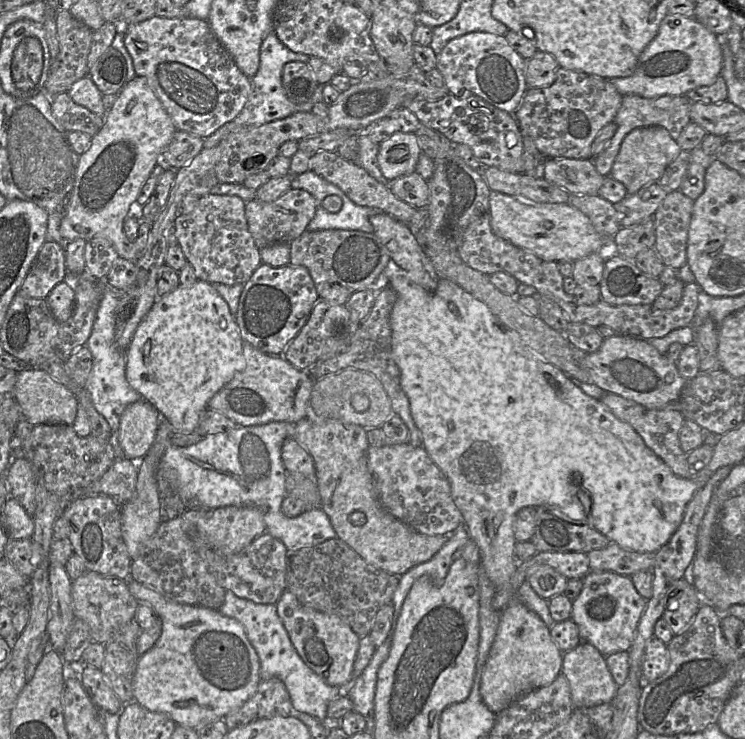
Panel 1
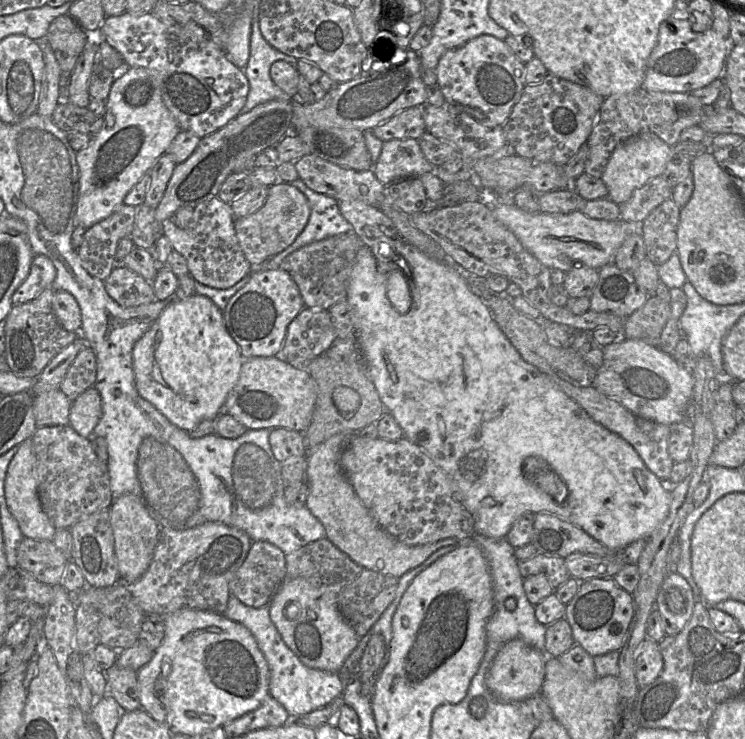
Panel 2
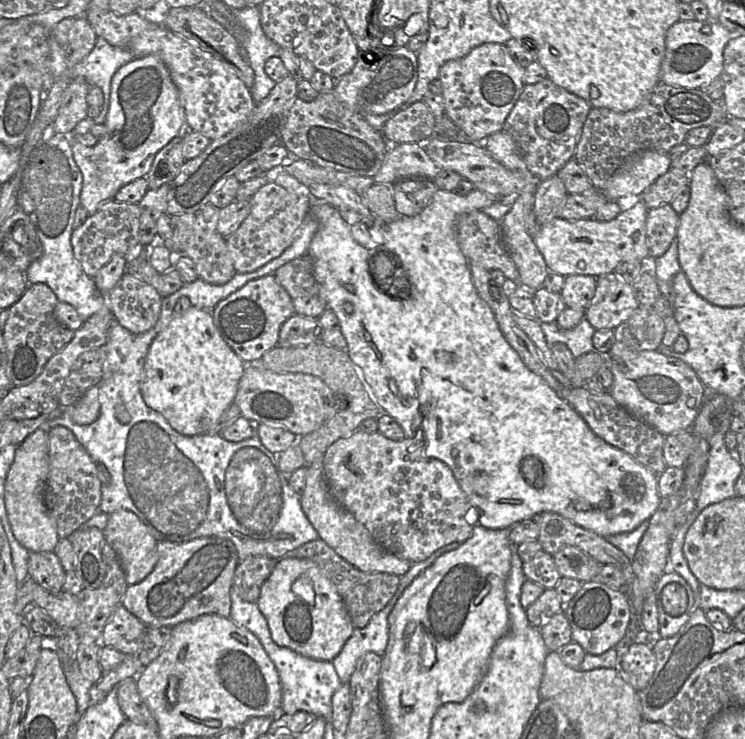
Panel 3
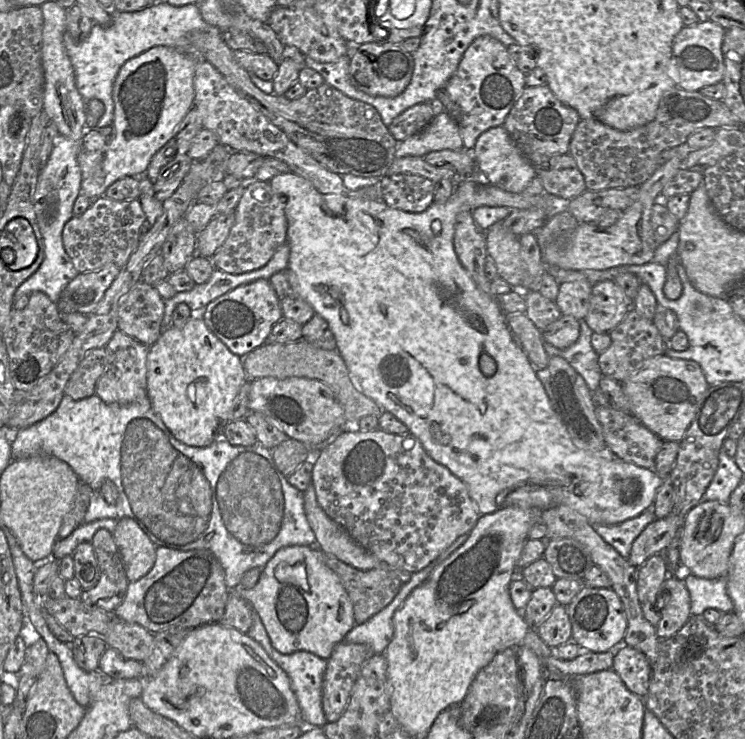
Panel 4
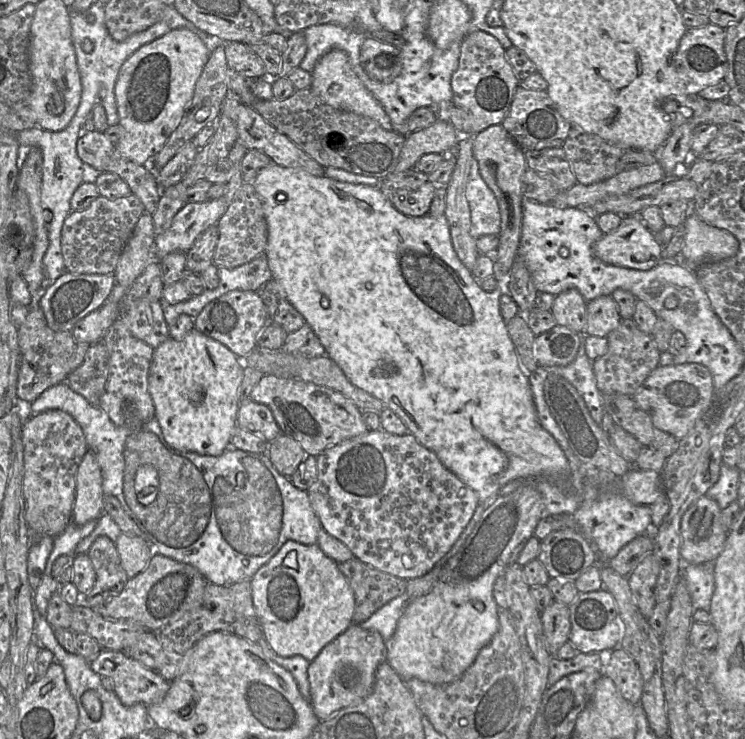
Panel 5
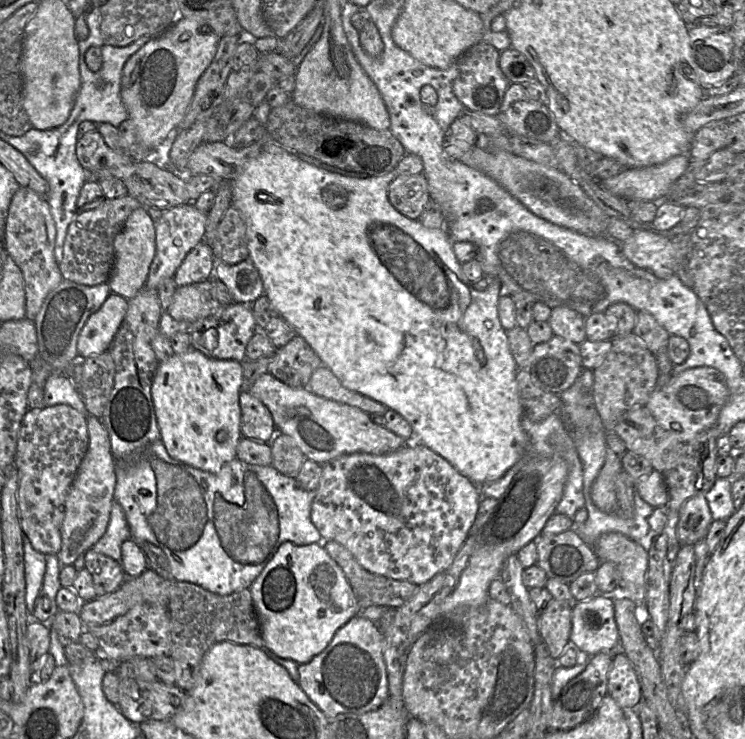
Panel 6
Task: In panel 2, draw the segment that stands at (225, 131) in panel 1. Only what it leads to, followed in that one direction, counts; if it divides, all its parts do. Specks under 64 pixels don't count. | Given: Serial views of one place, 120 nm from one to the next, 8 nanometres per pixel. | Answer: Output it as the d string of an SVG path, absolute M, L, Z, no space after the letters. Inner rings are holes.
M256 12L252 19L250 56L243 69L249 82L249 93L241 113L246 113L255 106L270 100L296 98L288 96L271 79L270 67L278 60L295 66L298 61L296 58L275 49L265 40L259 27L258 13Z

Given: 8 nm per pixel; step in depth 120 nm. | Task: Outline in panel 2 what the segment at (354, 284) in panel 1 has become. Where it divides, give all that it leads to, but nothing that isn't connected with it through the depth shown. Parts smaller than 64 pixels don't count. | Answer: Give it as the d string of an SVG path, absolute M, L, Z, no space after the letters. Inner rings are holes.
M344 233L303 246L286 257L279 268L287 271L299 287L305 307L329 309L346 300L348 280L358 250L364 245L354 233Z

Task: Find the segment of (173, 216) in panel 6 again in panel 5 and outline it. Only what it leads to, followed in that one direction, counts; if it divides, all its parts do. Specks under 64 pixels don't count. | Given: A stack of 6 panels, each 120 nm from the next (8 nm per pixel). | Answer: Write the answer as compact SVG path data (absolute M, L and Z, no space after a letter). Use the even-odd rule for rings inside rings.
M223 197L201 203L187 203L173 217L170 227L155 237L153 259L160 263L169 253L187 253L197 237L217 223L227 207Z

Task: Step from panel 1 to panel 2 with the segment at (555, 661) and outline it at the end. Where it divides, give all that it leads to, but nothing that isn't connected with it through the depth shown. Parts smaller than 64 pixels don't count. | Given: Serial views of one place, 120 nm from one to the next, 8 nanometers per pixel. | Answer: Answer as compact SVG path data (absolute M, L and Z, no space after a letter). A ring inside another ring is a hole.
M523 640L507 642L495 656L487 674L489 690L502 701L521 701L540 694L545 677L546 652L541 652Z

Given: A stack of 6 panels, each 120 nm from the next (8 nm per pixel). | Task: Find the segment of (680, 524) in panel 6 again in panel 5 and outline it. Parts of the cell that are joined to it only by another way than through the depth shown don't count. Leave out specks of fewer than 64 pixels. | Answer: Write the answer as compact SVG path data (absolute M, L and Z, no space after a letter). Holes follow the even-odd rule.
M705 495L681 519L680 556L684 565L714 562L723 551L728 530L721 523L721 508Z

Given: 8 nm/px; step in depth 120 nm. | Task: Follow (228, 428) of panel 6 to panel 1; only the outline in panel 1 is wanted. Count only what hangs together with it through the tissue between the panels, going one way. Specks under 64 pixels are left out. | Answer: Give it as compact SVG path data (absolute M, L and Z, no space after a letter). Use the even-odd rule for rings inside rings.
M198 279L191 286L179 285L175 290L158 298L143 318L126 350L126 379L135 391L141 394L146 401L151 403L161 413L161 417L165 417L172 424L174 430L194 432L198 428L202 413L208 408L210 399L225 387L237 373L245 368L246 361L243 354L243 345L244 341L241 337L239 326L226 300L211 283Z

